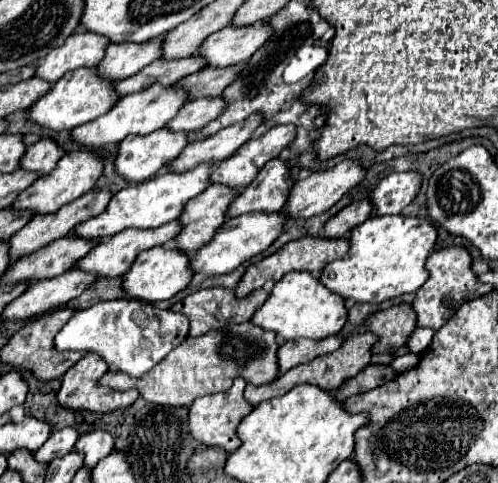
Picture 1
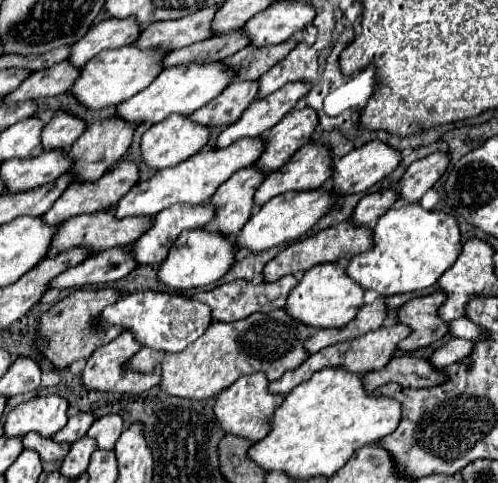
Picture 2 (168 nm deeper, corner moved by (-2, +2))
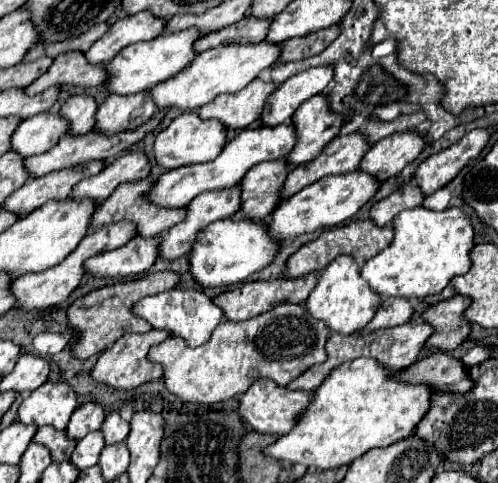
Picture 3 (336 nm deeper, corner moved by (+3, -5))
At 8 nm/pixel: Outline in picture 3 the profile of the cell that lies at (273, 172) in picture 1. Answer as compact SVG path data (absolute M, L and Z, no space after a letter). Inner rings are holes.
M358 132L334 138L332 142L328 142L328 146L324 146L324 150L320 152L320 156L316 156L316 160L310 160L308 164L300 164L288 174L284 186L278 192L280 198L282 200L290 198L304 186L324 176L346 174L356 170L366 150L368 150L368 144Z

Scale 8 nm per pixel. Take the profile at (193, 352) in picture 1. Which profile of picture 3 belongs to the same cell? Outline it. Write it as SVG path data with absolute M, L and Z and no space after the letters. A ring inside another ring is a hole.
M278 304L246 322L222 320L208 344L198 348L188 348L180 338L166 338L148 352L148 360L164 368L162 380L168 392L176 394L180 400L212 404L244 394L248 386L262 376L286 386L310 366L326 360L326 338L328 330L324 322L310 318L302 304Z

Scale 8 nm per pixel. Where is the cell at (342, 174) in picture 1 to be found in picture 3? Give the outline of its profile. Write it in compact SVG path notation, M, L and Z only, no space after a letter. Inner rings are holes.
M398 132L382 138L364 154L358 170L374 176L376 180L388 180L398 174L408 162L412 162L424 148L424 138L416 132Z

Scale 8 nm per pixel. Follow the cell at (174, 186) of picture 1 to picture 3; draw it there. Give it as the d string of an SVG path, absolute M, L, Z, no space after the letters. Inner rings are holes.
M278 124L274 128L248 128L242 130L234 140L230 140L224 150L210 162L202 162L202 164L192 164L192 166L182 166L182 168L174 168L168 170L166 174L162 174L150 188L150 192L144 194L144 198L152 204L156 204L158 208L184 208L194 196L198 196L200 192L210 192L210 190L224 190L224 188L232 188L236 186L242 176L256 164L266 162L266 160L276 160L276 158L284 158L292 146L296 142L294 136L294 128L292 124Z

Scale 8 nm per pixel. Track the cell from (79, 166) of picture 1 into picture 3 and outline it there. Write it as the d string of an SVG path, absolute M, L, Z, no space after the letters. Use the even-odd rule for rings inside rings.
M138 92L132 96L106 96L104 104L96 112L94 132L104 136L114 136L118 132L134 130L146 124L158 108L152 104L148 92Z

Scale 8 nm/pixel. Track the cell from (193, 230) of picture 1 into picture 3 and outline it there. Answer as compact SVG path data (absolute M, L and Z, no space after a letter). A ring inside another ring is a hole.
M284 158L270 160L264 164L258 164L256 168L250 168L240 182L240 198L242 206L238 216L246 220L264 220L278 204L276 192L282 188L288 164Z

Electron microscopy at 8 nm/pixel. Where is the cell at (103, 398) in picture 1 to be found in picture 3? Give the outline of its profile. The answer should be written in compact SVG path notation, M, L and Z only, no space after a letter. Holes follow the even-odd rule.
M150 330L146 334L126 334L122 338L118 338L108 350L104 350L104 354L98 358L98 362L94 364L94 368L90 370L90 376L94 378L94 382L118 388L118 390L132 390L138 388L146 382L154 382L162 378L162 366L160 364L152 364L146 360L148 350L154 344L160 344L162 340L166 340L166 332L158 332L158 330Z

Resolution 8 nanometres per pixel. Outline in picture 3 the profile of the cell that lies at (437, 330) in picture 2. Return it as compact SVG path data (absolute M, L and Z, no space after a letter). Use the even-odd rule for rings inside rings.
M456 294L422 312L424 322L434 328L434 334L426 340L424 348L450 352L466 340L470 332L470 322L462 316L462 312L468 308L468 302L470 298Z

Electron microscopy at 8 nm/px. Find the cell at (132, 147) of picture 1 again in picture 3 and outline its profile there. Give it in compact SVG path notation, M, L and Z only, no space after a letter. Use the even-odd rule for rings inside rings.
M196 112L180 114L172 120L172 124L162 130L154 140L154 158L158 166L172 170L180 168L184 164L198 164L204 160L214 160L216 154L220 154L220 148L224 148L226 128L218 120L202 120Z

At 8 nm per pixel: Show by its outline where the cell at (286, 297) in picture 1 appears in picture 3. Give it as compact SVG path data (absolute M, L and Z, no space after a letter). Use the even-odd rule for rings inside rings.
M338 256L334 262L330 262L318 274L318 284L304 302L308 314L314 320L322 320L326 328L336 334L354 334L356 330L364 328L376 314L378 304L380 296L372 292L370 286L360 278L360 266L354 262L352 256Z

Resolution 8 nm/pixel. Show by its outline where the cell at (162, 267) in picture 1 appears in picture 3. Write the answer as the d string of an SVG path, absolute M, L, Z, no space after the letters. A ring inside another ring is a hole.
M244 218L218 220L198 232L192 250L188 252L190 274L200 288L232 286L268 266L274 260L278 246L280 244L276 240L268 238L264 222L252 222Z

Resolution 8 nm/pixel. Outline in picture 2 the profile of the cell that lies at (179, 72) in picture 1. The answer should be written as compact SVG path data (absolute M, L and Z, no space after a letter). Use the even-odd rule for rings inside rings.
M237 29L225 35L213 35L205 41L175 49L163 59L163 63L165 67L173 67L179 63L203 63L203 61L213 61L213 59L221 61L221 59L235 55L245 45L249 45L249 37L241 29Z

